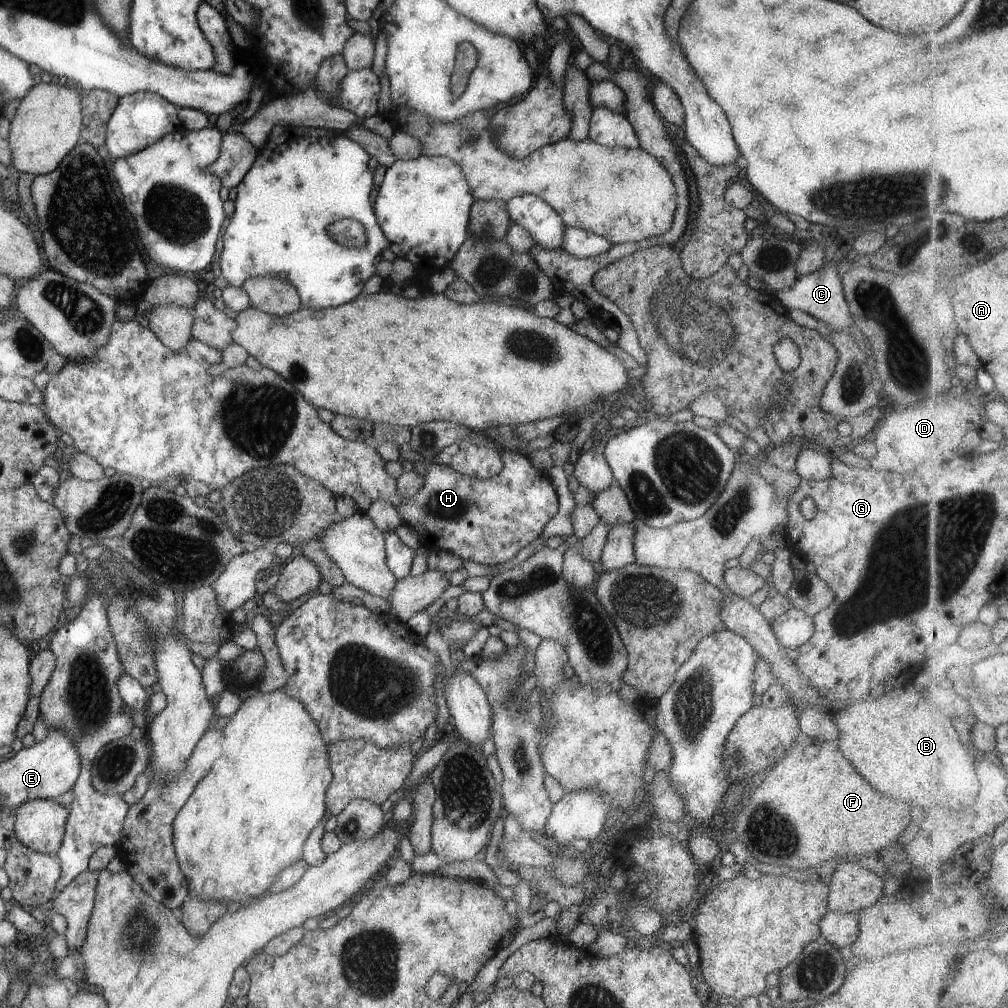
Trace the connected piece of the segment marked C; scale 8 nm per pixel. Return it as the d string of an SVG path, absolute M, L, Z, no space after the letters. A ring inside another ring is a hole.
M827 258L826 262L812 274L798 278L793 288L776 293L776 296L783 301L783 306L788 310L798 309L811 314L817 320L826 322L832 332L846 332L853 323L849 304L845 297L842 277Z

